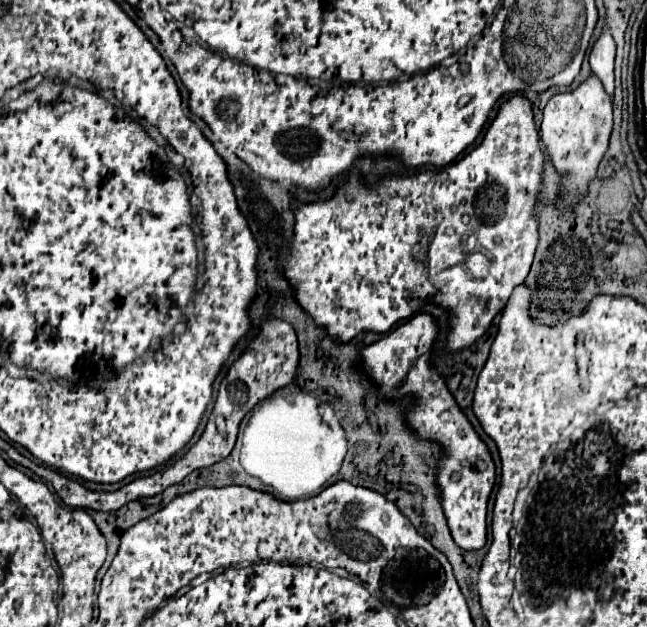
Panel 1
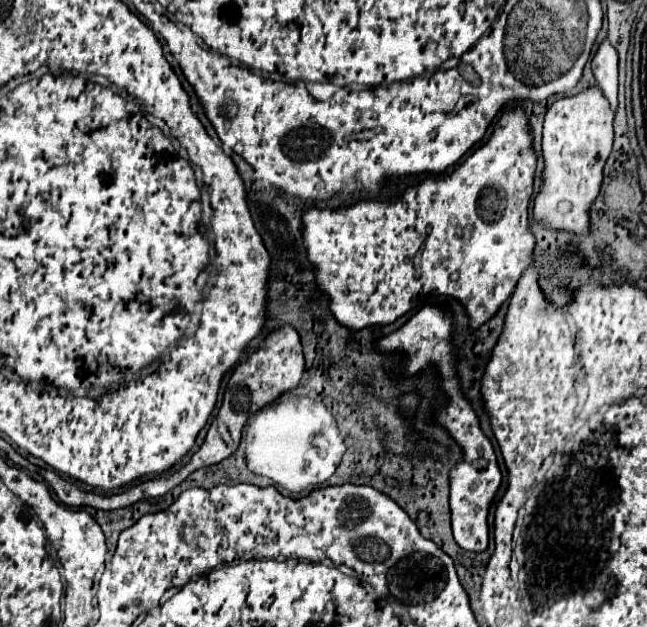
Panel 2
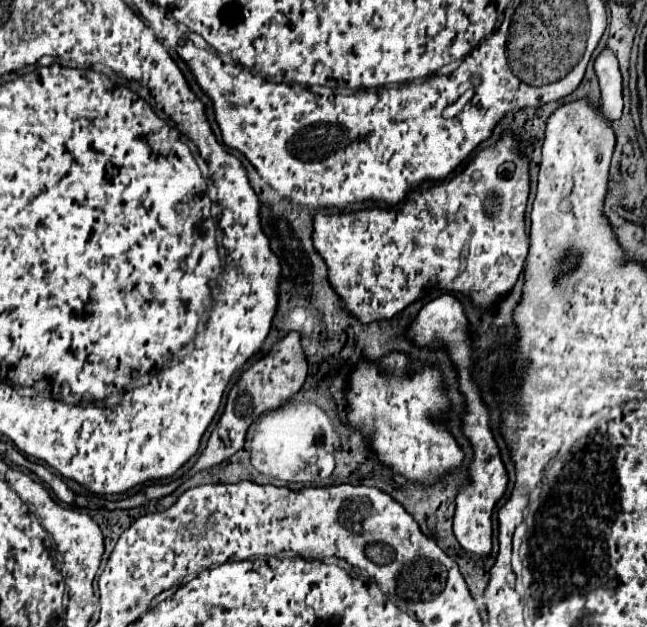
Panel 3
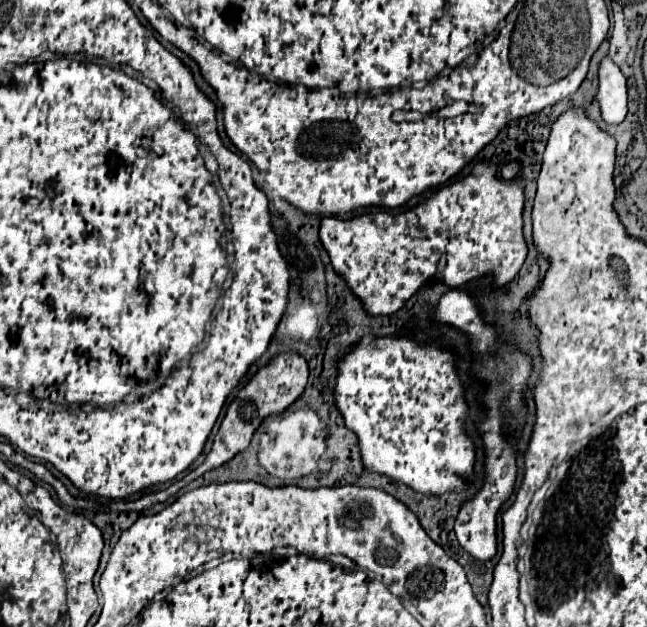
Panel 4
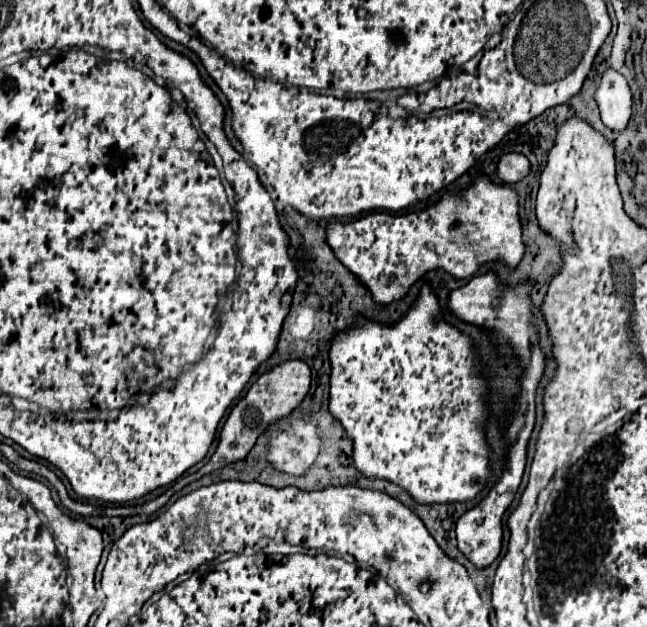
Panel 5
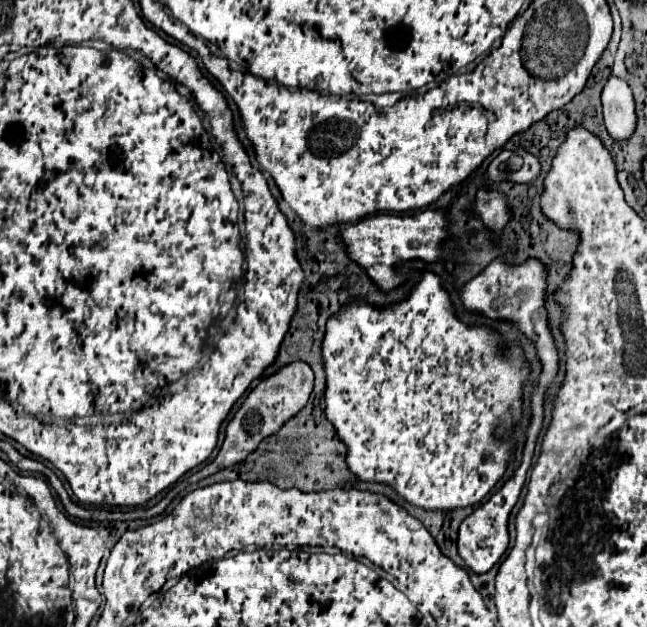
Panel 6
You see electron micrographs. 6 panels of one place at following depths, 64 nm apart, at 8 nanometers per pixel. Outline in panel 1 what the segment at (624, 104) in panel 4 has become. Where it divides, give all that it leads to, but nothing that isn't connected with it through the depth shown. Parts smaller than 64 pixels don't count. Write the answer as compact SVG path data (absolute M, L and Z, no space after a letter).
M604 30L592 48L590 68L600 78L610 98L614 98L614 58L616 58L616 44L610 32Z

